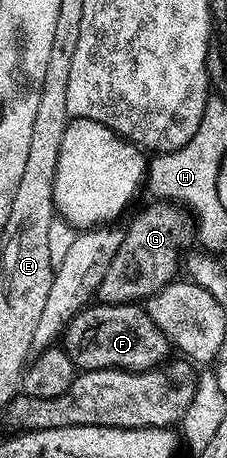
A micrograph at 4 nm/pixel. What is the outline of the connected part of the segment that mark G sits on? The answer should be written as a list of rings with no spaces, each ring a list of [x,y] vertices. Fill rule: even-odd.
[[[157,200],[152,203],[133,223],[129,231],[124,231],[119,253],[123,262],[127,264],[129,272],[137,272],[139,292],[151,292],[158,294],[165,286],[178,277],[177,265],[182,265],[181,246],[185,246],[194,237],[195,230],[185,219],[186,211],[180,205],[164,200]],[[185,213],[185,214],[184,214]]]

